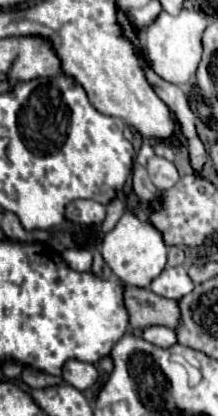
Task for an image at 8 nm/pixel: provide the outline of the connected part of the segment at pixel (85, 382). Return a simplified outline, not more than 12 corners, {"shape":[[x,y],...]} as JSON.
{"shape":[[68,360],[62,378],[84,392],[98,380],[94,364]]}

